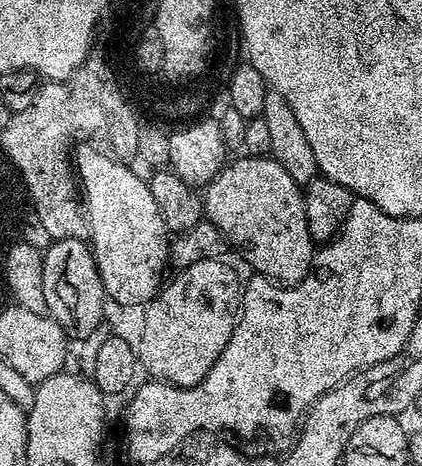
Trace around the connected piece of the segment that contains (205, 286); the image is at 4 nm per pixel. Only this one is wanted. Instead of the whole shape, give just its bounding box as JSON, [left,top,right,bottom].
[137,259,241,388]

